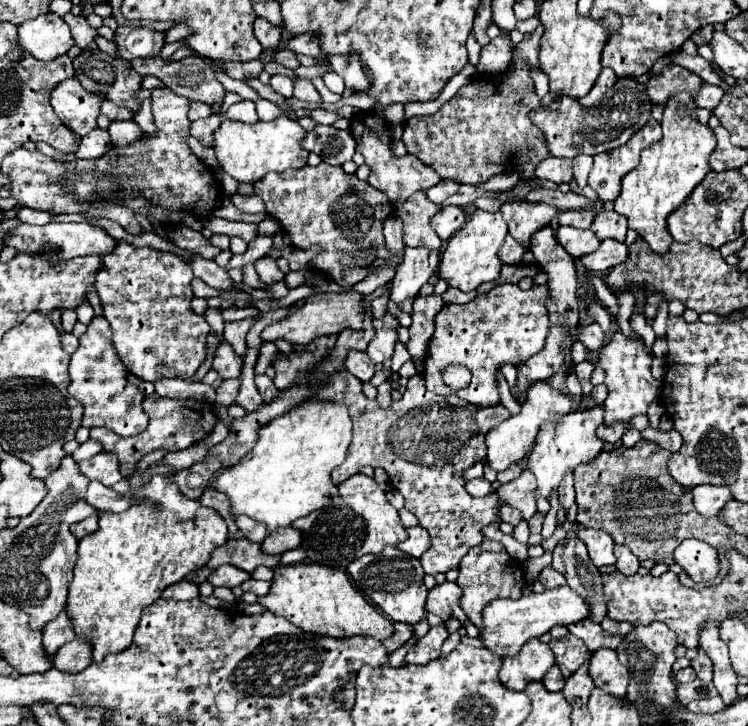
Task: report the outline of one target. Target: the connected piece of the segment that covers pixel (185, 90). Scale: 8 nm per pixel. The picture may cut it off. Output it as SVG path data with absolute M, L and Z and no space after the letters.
M150 57L150 59L134 59L130 61L132 69L146 77L146 75L152 75L152 77L158 77L172 93L180 95L180 97L186 97L190 101L200 101L200 103L208 103L208 105L214 105L218 101L222 101L226 97L226 89L224 85L216 79L216 73L212 71L212 67L202 59L202 57L186 57L178 63L170 61L170 59L158 59L158 57Z

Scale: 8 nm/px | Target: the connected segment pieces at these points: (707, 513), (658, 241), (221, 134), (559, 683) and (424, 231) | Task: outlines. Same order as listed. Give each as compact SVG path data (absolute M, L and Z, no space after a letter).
M698 485L692 489L694 507L702 517L716 517L732 499L728 485Z
M688 99L670 103L680 105L664 107L662 141L646 149L646 153L642 153L640 165L622 177L622 191L614 201L614 211L624 215L628 219L628 227L634 229L658 255L664 255L674 243L666 225L670 213L674 213L690 197L694 187L712 171L710 155L716 147L712 129L696 121L694 101Z
M280 115L274 121L258 121L254 125L226 119L214 131L214 143L216 143L214 151L220 167L228 175L232 175L240 183L254 183L254 181L260 181L270 171L282 173L288 167L300 169L302 165L306 165L308 151L304 151L298 145L304 135L306 131L286 115Z
M554 665L546 675L544 675L544 679L542 679L542 683L544 683L544 687L548 689L548 691L562 691L562 687L564 687L564 677L562 677L562 673L560 673L560 669Z
M414 193L408 197L408 201L398 209L398 217L402 215L404 221L404 243L408 247L426 247L432 251L438 251L442 241L430 227L430 215L428 213L438 213L440 205L434 205L426 193Z

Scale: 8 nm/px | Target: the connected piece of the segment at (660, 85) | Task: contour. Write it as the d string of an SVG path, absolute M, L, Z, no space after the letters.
M666 65L664 71L646 83L646 93L654 105L666 105L668 99L680 91L690 91L696 99L702 79L680 65Z

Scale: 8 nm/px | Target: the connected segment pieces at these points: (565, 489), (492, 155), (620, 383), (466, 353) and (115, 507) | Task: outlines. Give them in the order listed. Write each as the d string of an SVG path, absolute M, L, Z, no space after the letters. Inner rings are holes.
M570 473L562 481L562 489L558 491L558 501L560 501L560 509L564 509L564 513L568 513L570 507L574 505L574 487L572 487L572 475Z
M542 25L534 33L524 35L522 43L516 45L512 63L506 71L498 75L476 75L438 113L408 119L402 141L410 154L430 165L444 179L470 185L486 181L496 173L510 171L512 163L516 169L526 163L536 167L544 159L552 157L544 133L528 115L530 109L540 107L540 97L536 95L530 77L532 69L540 69L540 37Z
M620 331L612 335L610 343L602 347L600 351L600 367L606 371L606 387L608 387L608 397L604 401L604 411L606 411L606 425L612 425L616 421L622 421L626 425L626 433L622 435L622 445L634 447L642 439L642 431L634 429L628 425L628 419L632 419L638 413L646 413L648 405L660 397L662 391L662 381L654 379L650 373L650 363L652 355L644 351L644 343L640 339L628 339Z
M504 283L494 287L490 293L478 295L474 301L466 303L466 305L458 305L458 303L448 303L444 305L438 315L436 315L436 329L434 335L430 339L430 347L424 359L424 381L426 381L426 389L430 393L436 395L450 395L456 393L460 399L474 403L474 405L484 405L484 407L492 407L500 403L500 393L498 393L498 373L500 367L510 363L510 365L520 365L524 361L528 361L532 355L540 353L546 345L546 337L550 333L550 311L548 311L548 287L540 287L534 285L528 291L522 291L518 285L512 283ZM450 365L464 365L470 373L472 373L472 381L470 385L466 385L464 389L452 391L452 387L448 387L442 379L442 371Z
M90 481L88 491L86 491L86 503L92 507L98 507L104 511L126 511L130 507L130 493L120 495L110 487L104 487L100 481Z

